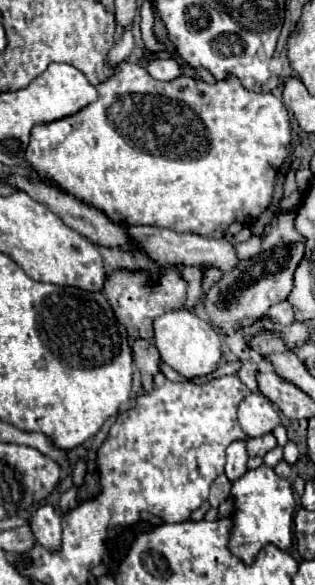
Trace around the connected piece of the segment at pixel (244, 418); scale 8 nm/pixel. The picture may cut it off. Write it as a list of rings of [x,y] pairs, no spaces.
[[[252,392],[240,402],[238,422],[242,430],[254,438],[272,432],[280,424],[280,416],[266,396]]]

